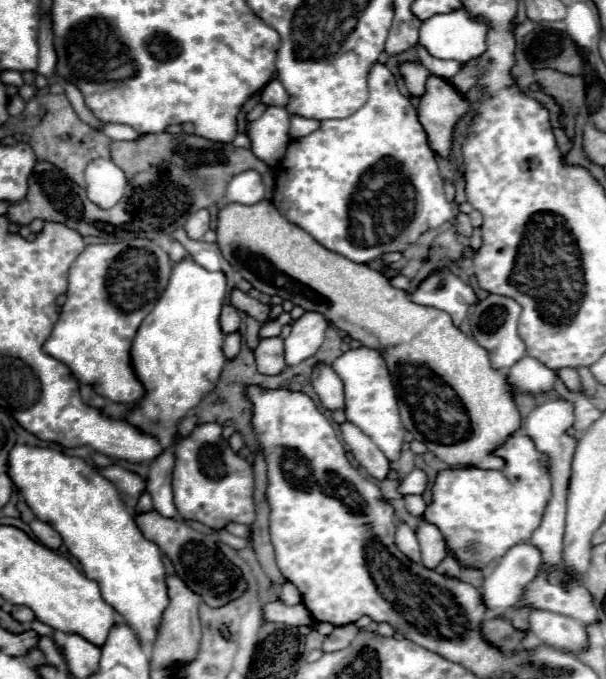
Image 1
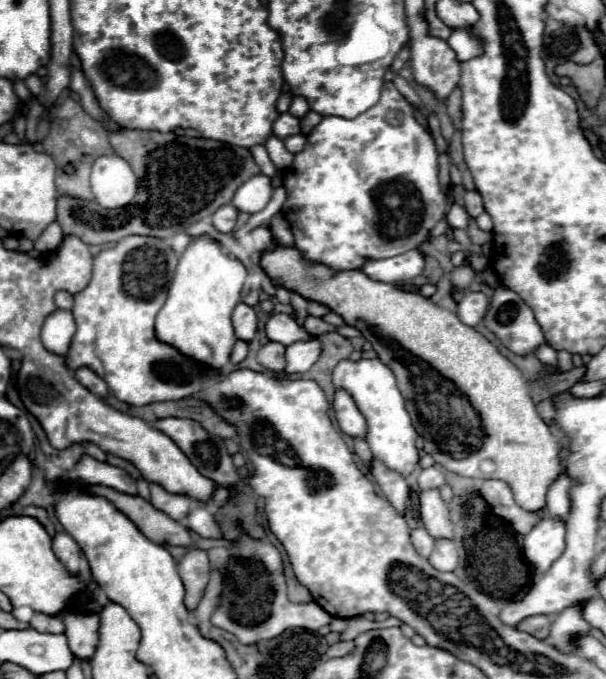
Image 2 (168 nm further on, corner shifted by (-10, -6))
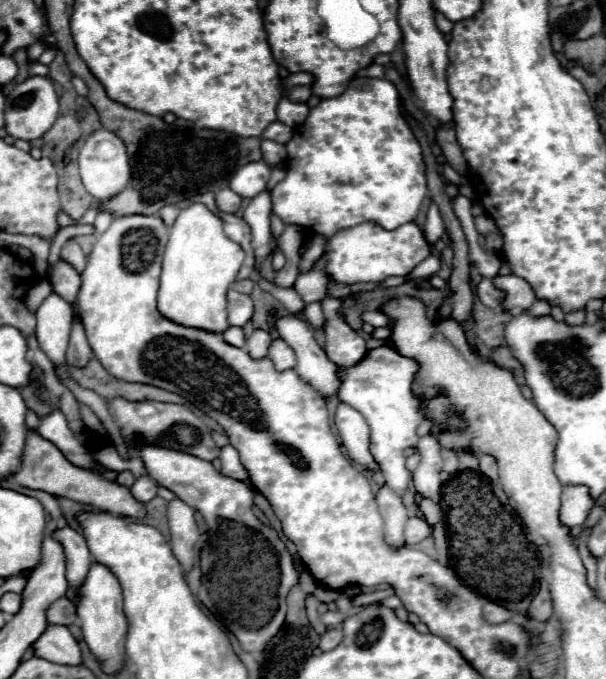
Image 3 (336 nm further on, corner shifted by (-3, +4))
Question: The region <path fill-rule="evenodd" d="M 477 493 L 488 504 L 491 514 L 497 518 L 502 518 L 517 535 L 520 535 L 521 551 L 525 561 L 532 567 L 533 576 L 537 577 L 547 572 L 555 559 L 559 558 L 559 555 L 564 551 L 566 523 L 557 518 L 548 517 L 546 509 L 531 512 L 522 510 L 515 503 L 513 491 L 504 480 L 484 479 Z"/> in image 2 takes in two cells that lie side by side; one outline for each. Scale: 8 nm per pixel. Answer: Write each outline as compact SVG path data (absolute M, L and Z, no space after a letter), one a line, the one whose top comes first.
M484 479L477 493L488 504L491 514L502 518L521 538L547 516L546 509L531 512L522 510L515 503L513 491L504 480Z
M546 516L538 522L525 537L521 538L521 551L525 561L532 567L533 576L537 577L549 570L550 566L559 558L565 546L566 523L557 518Z

